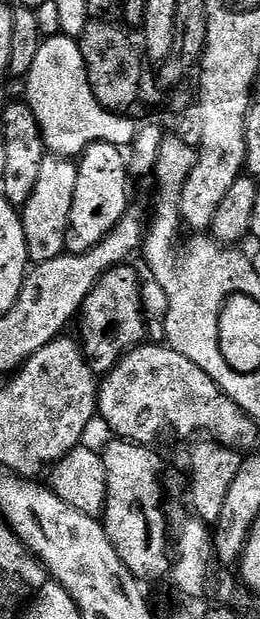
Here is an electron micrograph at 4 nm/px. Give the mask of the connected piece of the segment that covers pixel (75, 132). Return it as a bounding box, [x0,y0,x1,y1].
[24,34,138,157]

